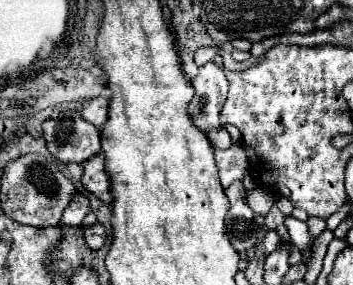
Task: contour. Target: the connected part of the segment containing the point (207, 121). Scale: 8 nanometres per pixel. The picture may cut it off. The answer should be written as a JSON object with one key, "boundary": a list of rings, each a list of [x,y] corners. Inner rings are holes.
{"boundary":[[[212,62],[204,64],[196,78],[190,82],[194,86],[194,98],[190,100],[188,114],[192,122],[208,134],[212,128],[222,128],[220,124],[220,110],[224,106],[228,94],[228,80],[220,68]]]}

